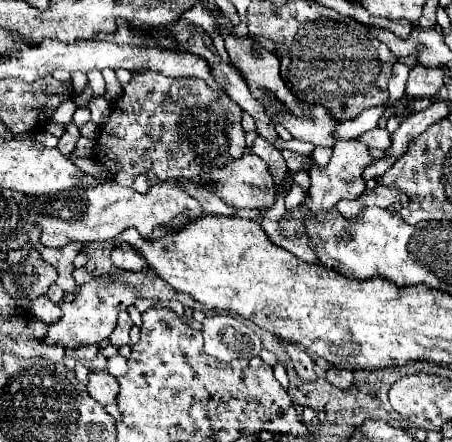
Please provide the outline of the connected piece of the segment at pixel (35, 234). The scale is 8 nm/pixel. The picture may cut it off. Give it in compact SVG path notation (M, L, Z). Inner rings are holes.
M32 224L32 228L30 228L28 236L30 236L30 240L32 240L32 246L42 254L42 258L56 268L56 272L58 272L56 284L58 284L60 288L64 288L64 292L76 292L78 286L76 286L74 278L72 278L72 270L74 270L72 262L74 262L74 258L80 254L82 243L69 242L62 248L46 247L40 242L40 230L38 230L34 224Z

